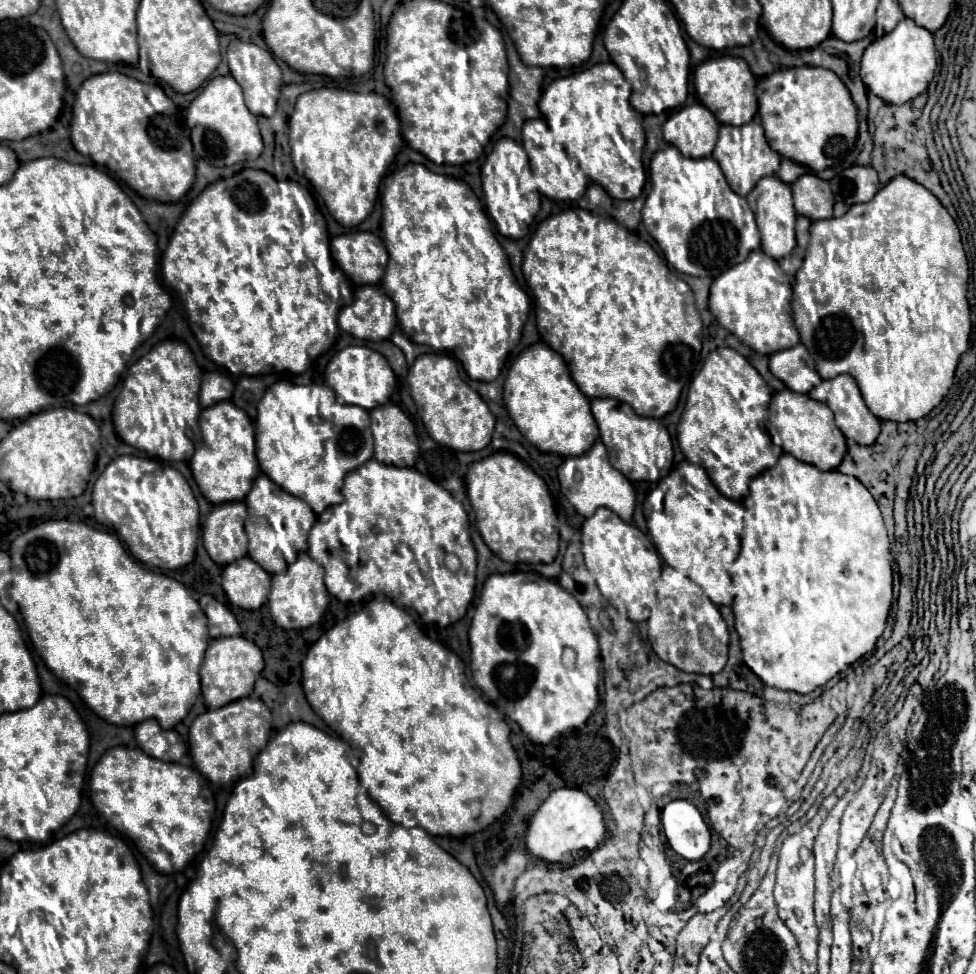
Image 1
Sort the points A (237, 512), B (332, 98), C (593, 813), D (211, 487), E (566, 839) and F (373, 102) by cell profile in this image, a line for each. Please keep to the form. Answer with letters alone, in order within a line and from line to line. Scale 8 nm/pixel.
A
B F
C E
D

